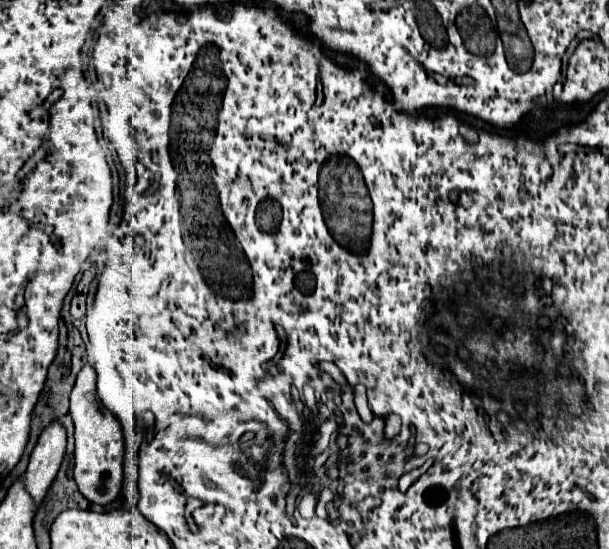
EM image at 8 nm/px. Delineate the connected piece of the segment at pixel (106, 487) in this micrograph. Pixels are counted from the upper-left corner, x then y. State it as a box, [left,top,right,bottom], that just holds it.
[70,365,124,505]

